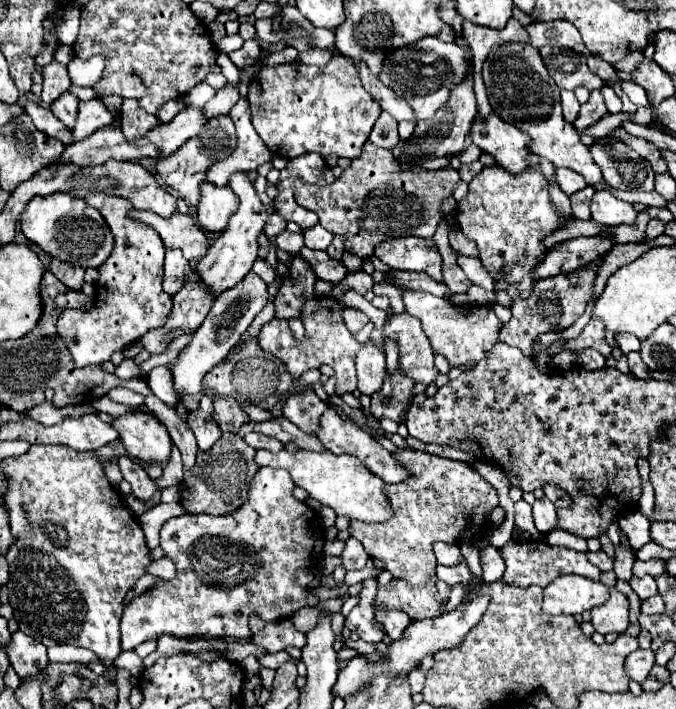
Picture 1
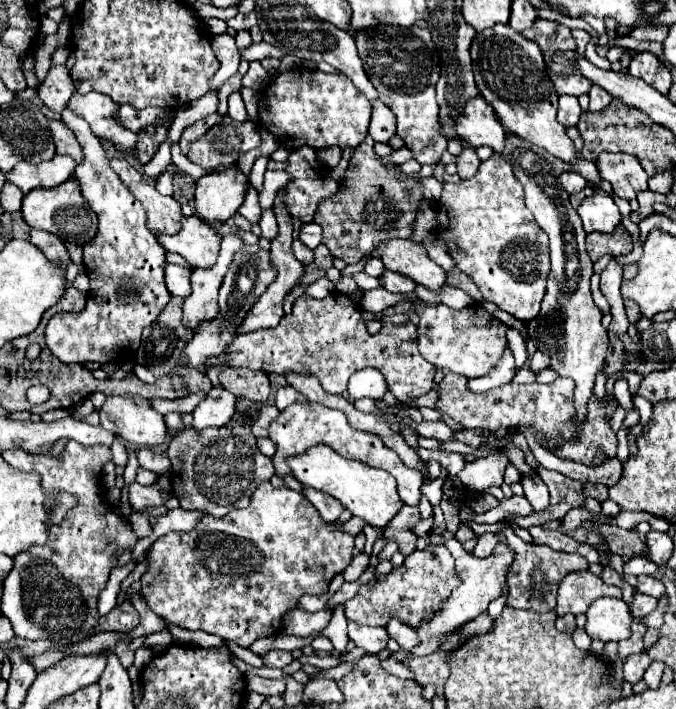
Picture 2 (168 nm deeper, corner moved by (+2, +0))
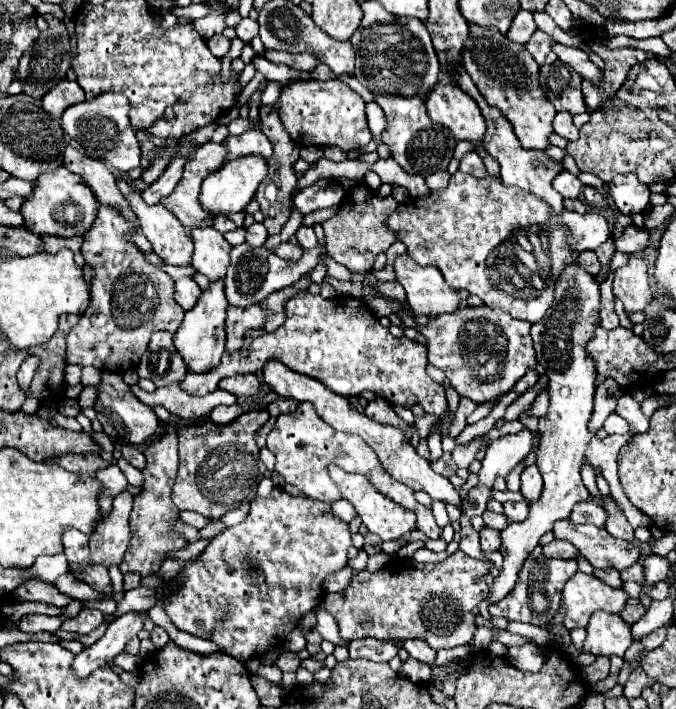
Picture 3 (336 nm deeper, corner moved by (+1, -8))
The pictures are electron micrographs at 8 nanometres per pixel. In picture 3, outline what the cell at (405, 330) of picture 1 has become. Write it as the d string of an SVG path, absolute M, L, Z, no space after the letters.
M298 292L284 304L284 310L284 324L270 334L254 338L250 354L246 350L224 354L218 368L206 374L186 374L180 388L192 392L192 396L206 396L214 392L218 382L226 376L260 374L268 360L280 360L290 370L320 380L344 398L372 392L394 406L412 408L420 404L434 416L446 412L448 402L444 388L426 374L426 346L406 336L394 338L362 300L354 296L334 296L326 300L320 294Z

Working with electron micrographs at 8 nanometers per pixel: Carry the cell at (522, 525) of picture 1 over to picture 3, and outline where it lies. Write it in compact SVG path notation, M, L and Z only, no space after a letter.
M504 502L504 514L510 522L524 522L528 518L526 502Z

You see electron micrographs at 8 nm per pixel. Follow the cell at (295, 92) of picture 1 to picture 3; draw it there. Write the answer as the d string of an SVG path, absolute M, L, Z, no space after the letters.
M342 80L292 82L280 96L280 120L298 146L338 146L344 152L364 148L372 140L364 100Z

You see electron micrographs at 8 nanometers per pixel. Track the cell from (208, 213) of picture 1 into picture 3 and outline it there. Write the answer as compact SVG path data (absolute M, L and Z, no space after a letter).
M244 156L240 160L228 160L228 164L222 164L216 172L204 178L200 202L212 214L242 212L246 204L254 198L254 192L260 186L260 180L264 180L266 174L268 174L268 162L262 156Z

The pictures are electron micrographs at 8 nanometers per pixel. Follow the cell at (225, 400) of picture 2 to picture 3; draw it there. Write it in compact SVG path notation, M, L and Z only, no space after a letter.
M232 404L232 406L220 406L220 408L214 408L212 410L212 420L216 424L228 424L232 420L236 420L238 416L244 414L244 408L240 404Z

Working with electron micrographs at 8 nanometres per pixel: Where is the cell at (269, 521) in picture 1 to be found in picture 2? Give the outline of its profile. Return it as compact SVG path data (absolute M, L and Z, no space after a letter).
M269 482L257 486L251 504L245 510L229 512L225 518L205 514L189 532L167 532L147 552L149 568L141 576L141 596L145 604L169 624L203 630L221 636L243 648L263 636L275 636L281 630L283 614L293 610L301 596L327 594L329 582L351 562L353 536L321 520L315 506L299 492L273 488Z

